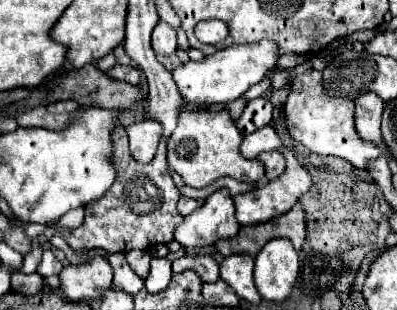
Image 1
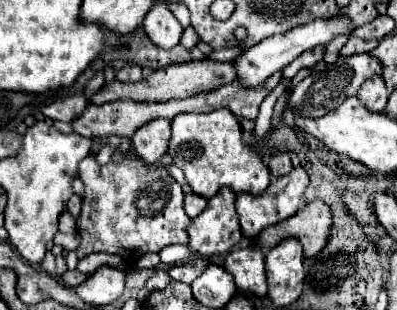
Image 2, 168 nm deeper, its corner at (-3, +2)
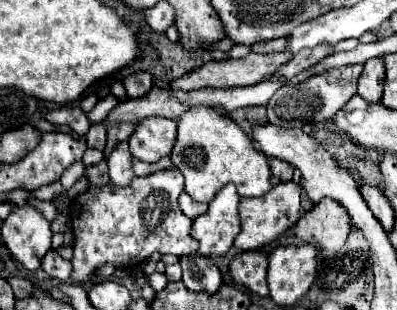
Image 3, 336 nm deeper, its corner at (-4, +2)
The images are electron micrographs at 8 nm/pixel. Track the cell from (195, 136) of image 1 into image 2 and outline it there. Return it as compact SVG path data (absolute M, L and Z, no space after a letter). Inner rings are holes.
M226 108L208 114L178 114L172 120L168 154L184 172L192 192L202 198L212 198L222 186L228 186L238 194L260 194L270 184L268 166L262 162L256 150L242 142L240 122Z

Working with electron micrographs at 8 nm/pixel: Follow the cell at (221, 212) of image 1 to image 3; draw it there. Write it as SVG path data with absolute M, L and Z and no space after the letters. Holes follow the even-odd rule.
M227 184L211 200L209 210L193 220L191 236L199 242L199 254L217 258L223 256L235 242L241 222L239 222L239 200L235 186Z

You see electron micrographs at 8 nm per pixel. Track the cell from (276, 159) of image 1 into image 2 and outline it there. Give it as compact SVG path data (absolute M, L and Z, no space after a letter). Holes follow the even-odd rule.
M280 152L280 154L272 156L270 162L268 162L268 168L270 168L272 178L280 178L280 176L288 174L292 170L292 162L290 162L288 152Z

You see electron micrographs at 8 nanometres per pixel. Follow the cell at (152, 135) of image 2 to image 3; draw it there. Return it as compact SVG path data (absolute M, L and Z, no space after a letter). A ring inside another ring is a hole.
M145 118L129 136L131 154L143 162L157 162L171 154L177 138L177 122L169 118Z

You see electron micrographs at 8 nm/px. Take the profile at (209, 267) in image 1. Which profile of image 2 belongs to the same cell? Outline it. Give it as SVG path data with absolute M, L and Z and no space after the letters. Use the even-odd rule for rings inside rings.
M196 258L196 260L190 260L186 264L176 264L174 268L170 268L170 276L172 276L172 280L192 284L206 270L208 264L210 262L206 258Z

